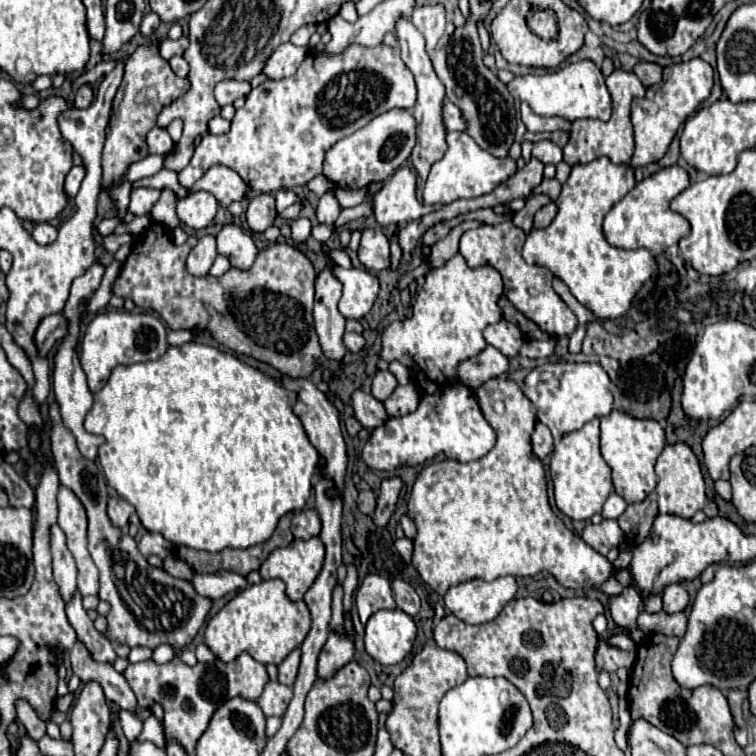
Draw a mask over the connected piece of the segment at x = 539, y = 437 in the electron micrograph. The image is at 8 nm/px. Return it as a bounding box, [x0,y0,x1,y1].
[532,423,552,459]

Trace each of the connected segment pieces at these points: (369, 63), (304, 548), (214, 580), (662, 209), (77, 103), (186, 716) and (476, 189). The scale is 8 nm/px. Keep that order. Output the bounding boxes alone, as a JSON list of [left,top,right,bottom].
[[178,43,416,193],[260,537,324,601],[192,571,248,599],[604,165,690,255],[74,85,92,109],[124,653,268,753],[424,131,516,205]]

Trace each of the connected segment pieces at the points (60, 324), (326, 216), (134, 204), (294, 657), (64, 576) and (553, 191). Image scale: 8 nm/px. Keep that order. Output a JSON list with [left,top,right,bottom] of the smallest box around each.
[[34,313,66,359],[316,189,340,227],[130,189,160,217],[278,649,300,687],[50,525,76,603],[534,179,560,199]]

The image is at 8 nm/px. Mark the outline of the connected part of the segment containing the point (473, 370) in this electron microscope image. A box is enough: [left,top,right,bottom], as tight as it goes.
[456,345,508,391]

